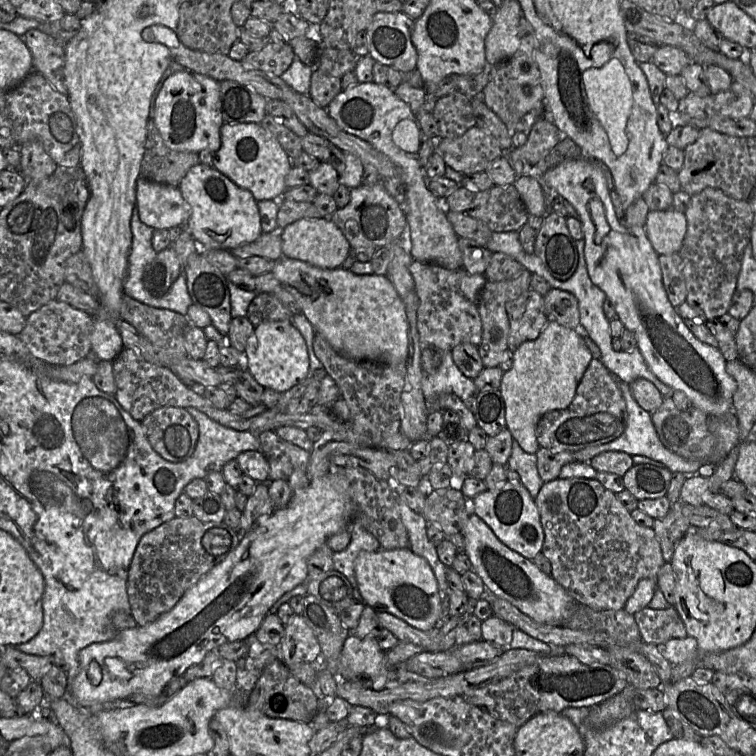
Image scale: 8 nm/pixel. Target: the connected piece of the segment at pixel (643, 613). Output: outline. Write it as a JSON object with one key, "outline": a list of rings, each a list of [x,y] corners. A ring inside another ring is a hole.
{"outline":[[[645,607],[634,614],[643,642],[660,645],[671,639],[686,637],[685,625],[674,607]]]}

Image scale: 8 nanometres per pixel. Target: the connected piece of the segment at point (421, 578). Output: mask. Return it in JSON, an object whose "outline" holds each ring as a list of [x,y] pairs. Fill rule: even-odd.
{"outline":[[[408,547],[361,552],[354,571],[362,601],[375,611],[387,612],[412,627],[428,631],[441,616],[441,598],[436,577],[428,562]]]}

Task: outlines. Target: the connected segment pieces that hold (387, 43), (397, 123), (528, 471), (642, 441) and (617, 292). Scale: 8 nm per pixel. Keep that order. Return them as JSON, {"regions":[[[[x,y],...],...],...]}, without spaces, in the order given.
{"regions":[[[[402,11],[377,12],[366,30],[369,55],[403,74],[415,70],[418,55],[412,42],[414,23]]],[[[370,82],[358,83],[341,91],[326,110],[341,129],[369,142],[401,170],[402,183],[406,190],[404,210],[408,222],[408,248],[412,257],[447,269],[461,269],[459,237],[447,219],[448,205],[444,198],[435,196],[426,184],[418,156],[422,132],[410,106],[394,90]]],[[[513,438],[512,452],[506,467],[519,474],[520,482],[535,498],[544,484],[537,470],[536,454],[525,452]]],[[[619,379],[619,388],[622,396],[626,401],[627,407],[627,424],[624,432],[620,437],[612,442],[598,446],[598,451],[620,451],[629,455],[643,455],[653,460],[660,462],[663,466],[667,467],[672,473],[681,472],[685,475],[693,475],[701,467],[702,463],[698,460],[683,458],[671,451],[669,451],[661,443],[655,427],[652,422],[651,413],[644,410],[634,399],[630,384]]],[[[576,158],[552,167],[543,178],[561,197],[576,210],[584,236],[584,256],[589,277],[593,284],[607,296],[614,308],[617,319],[625,329],[632,332],[649,369],[664,384],[673,390],[682,391],[693,406],[710,416],[720,416],[733,412],[733,395],[737,389],[735,380],[727,373],[727,360],[718,348],[698,340],[687,327],[668,299],[662,282],[659,255],[654,250],[644,227],[626,227],[617,217],[604,173],[596,160]]]]}

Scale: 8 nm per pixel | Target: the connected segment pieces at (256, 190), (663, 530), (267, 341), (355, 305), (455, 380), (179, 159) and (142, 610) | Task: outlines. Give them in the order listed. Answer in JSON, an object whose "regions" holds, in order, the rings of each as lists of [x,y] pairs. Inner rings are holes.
{"regions":[[[[224,123],[220,130],[221,146],[213,153],[213,165],[239,187],[250,191],[256,201],[278,200],[287,190],[286,177],[292,167],[278,140],[260,123]]],[[[677,501],[672,503],[667,515],[655,519],[652,529],[661,545],[662,555],[665,563],[669,563],[673,552],[689,530],[693,529],[691,516],[694,507]]],[[[269,321],[255,326],[242,354],[246,369],[264,388],[286,392],[310,374],[306,341],[290,321]]],[[[281,257],[272,270],[281,286],[297,301],[301,312],[308,318],[317,333],[320,333],[342,356],[362,361],[370,360],[398,365],[409,357],[409,322],[403,300],[386,275],[357,275],[342,267],[328,269],[307,262]]],[[[451,350],[440,351],[441,362],[433,374],[423,374],[421,388],[428,413],[428,403],[440,394],[453,393],[460,398],[477,393],[473,379],[466,377],[455,365]]],[[[149,118],[145,151],[140,165],[140,177],[156,183],[178,187],[188,171],[199,163],[201,162],[196,152],[179,152],[170,149],[157,129],[154,119]]],[[[196,517],[173,518],[140,539],[127,581],[130,613],[144,626],[172,609],[184,593],[239,545],[242,532],[222,522],[202,522]]]]}

